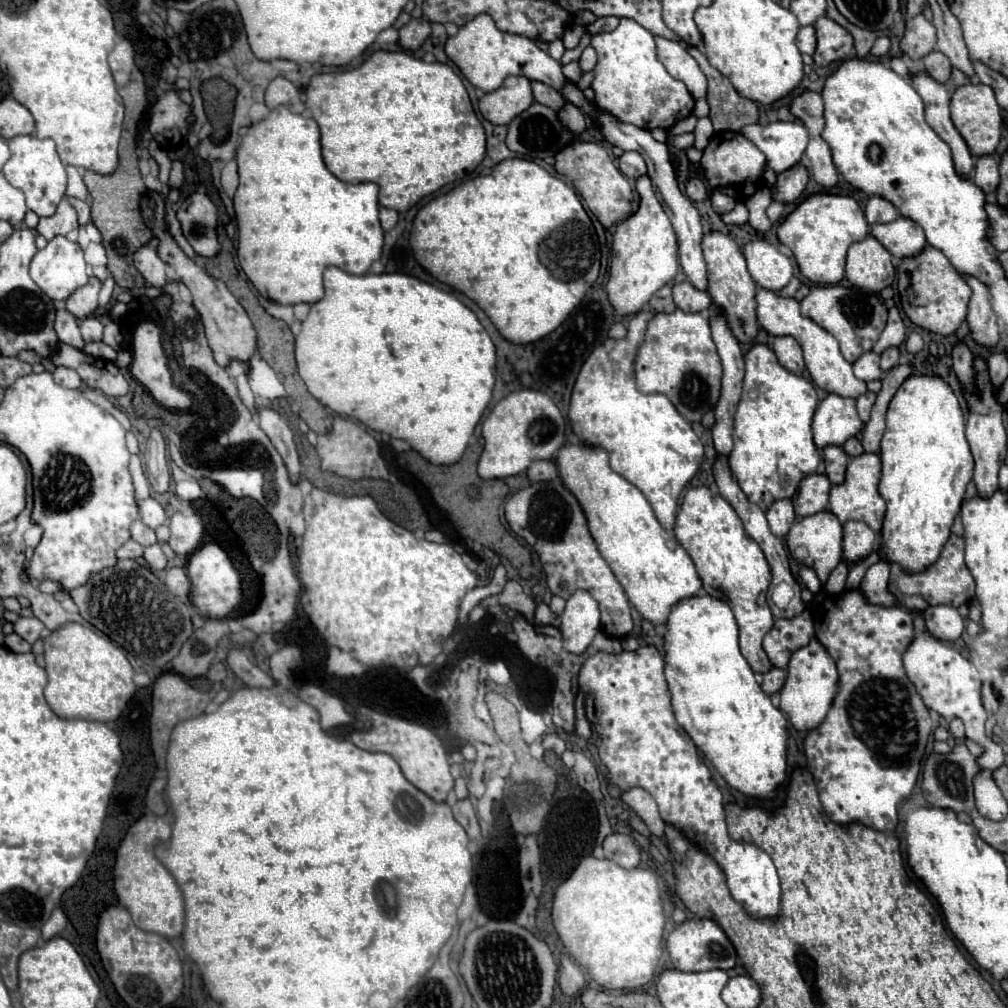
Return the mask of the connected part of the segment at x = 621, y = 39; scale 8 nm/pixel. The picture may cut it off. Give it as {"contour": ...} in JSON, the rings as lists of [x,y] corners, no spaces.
{"contour":[[[620,19],[620,25],[614,31],[594,35],[592,47],[598,53],[592,89],[600,109],[616,115],[624,123],[632,123],[648,131],[656,127],[668,131],[678,121],[692,115],[694,97],[686,85],[674,79],[658,61],[654,35],[634,19]]]}

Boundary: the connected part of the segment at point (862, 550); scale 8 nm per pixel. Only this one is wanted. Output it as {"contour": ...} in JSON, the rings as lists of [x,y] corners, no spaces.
{"contour":[[[862,521],[844,523],[844,559],[858,563],[866,559],[878,543],[878,535]]]}

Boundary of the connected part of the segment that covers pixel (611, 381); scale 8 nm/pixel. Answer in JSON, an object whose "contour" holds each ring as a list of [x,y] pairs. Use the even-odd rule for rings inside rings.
{"contour":[[[652,311],[636,313],[624,339],[606,339],[590,353],[572,389],[568,421],[582,445],[602,447],[608,453],[610,467],[644,493],[662,527],[670,531],[676,521],[680,491],[698,471],[704,446],[666,395],[644,395],[634,382],[632,365],[636,365],[638,351],[646,339],[646,325],[652,317]],[[612,365],[618,365],[620,371],[614,373]]]}

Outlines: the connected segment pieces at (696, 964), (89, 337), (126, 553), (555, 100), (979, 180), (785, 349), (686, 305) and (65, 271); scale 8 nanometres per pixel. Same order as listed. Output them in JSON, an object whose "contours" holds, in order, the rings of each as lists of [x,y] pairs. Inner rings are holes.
{"contours":[[[[688,919],[678,925],[666,939],[670,961],[678,971],[710,971],[710,969],[732,969],[736,951],[724,931],[712,919]]],[[[86,317],[80,321],[80,331],[82,331],[82,337],[86,343],[92,343],[92,341],[102,341],[102,323],[100,319],[96,317]]],[[[130,539],[128,543],[124,543],[124,547],[120,547],[120,551],[116,553],[120,559],[140,559],[144,553],[144,547],[140,543],[136,543],[134,539]]],[[[534,81],[532,91],[534,91],[534,99],[538,103],[542,103],[546,107],[552,107],[554,111],[560,111],[564,107],[564,99],[556,89],[552,89],[552,87],[548,87],[548,85],[540,83],[540,81]]],[[[990,155],[978,157],[972,173],[974,183],[984,189],[984,193],[994,193],[998,183],[1000,183],[1000,173],[998,173],[998,161]]],[[[774,337],[772,349],[782,367],[786,367],[788,371],[792,371],[796,375],[802,375],[804,357],[802,357],[802,349],[794,337]]],[[[688,281],[676,283],[672,289],[674,289],[674,303],[684,313],[700,313],[700,311],[706,311],[712,305],[710,295],[706,291],[696,289]]],[[[56,235],[54,239],[48,241],[48,245],[38,251],[30,263],[30,277],[32,281],[52,299],[68,299],[78,287],[82,287],[84,283],[88,283],[90,279],[90,269],[84,261],[84,253],[82,247],[78,243],[68,241],[64,235]]]]}

